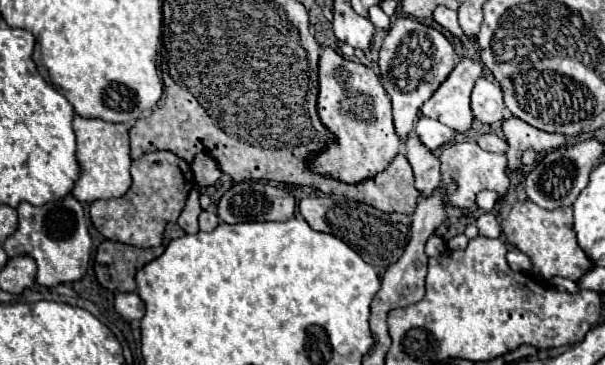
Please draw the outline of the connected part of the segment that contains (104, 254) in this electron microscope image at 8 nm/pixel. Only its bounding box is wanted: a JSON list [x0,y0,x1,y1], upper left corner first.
[93,224,185,292]

